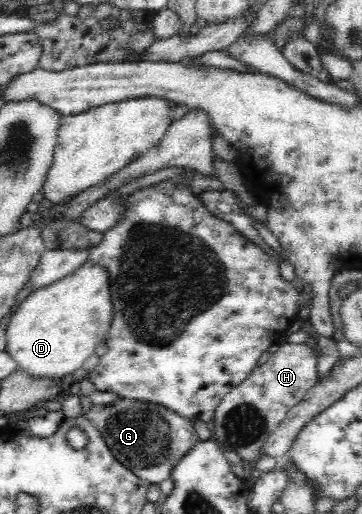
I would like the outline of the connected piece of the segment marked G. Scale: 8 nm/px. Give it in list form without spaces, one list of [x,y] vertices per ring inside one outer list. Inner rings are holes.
[[[122,398],[117,405],[109,407],[91,404],[85,416],[99,430],[113,457],[133,476],[150,485],[158,485],[168,479],[177,462],[199,440],[191,420],[177,415],[172,409],[148,401]]]

